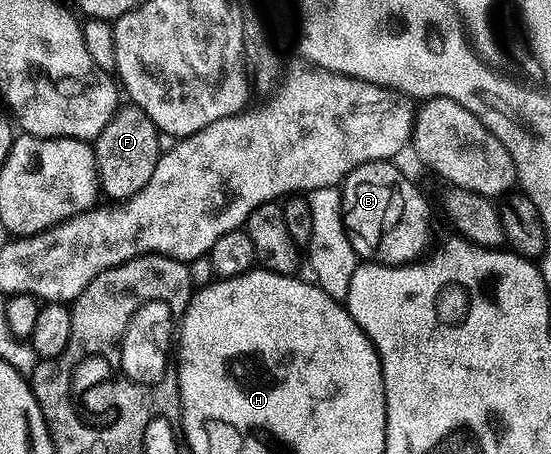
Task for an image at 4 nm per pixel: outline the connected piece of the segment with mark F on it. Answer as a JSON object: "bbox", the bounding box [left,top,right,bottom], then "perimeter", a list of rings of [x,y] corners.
{"bbox":[93,106,161,202],"perimeter":[[[134,106],[120,107],[115,117],[105,126],[105,130],[101,130],[101,134],[96,136],[93,141],[95,161],[99,171],[99,186],[102,195],[108,196],[108,201],[122,202],[129,199],[133,194],[141,191],[145,182],[149,182],[149,178],[153,178],[153,170],[161,155],[159,140],[161,141],[159,127],[151,121],[149,114],[145,114],[145,110]]]}

